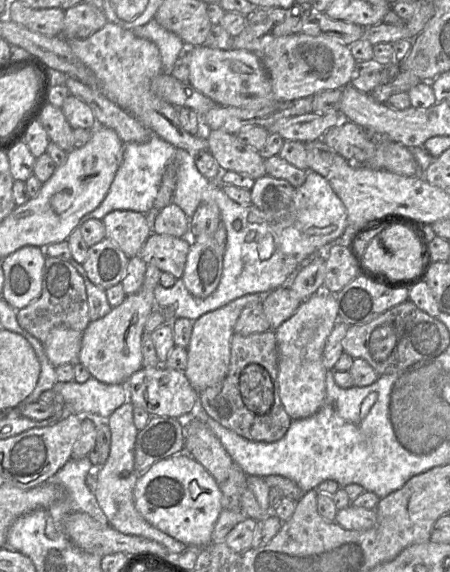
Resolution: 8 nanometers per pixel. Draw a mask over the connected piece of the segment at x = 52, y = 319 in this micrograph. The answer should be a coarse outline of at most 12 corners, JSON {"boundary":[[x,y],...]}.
{"boundary":[[47,256],[40,297],[16,311],[43,345],[56,327],[91,322],[82,276]]}

